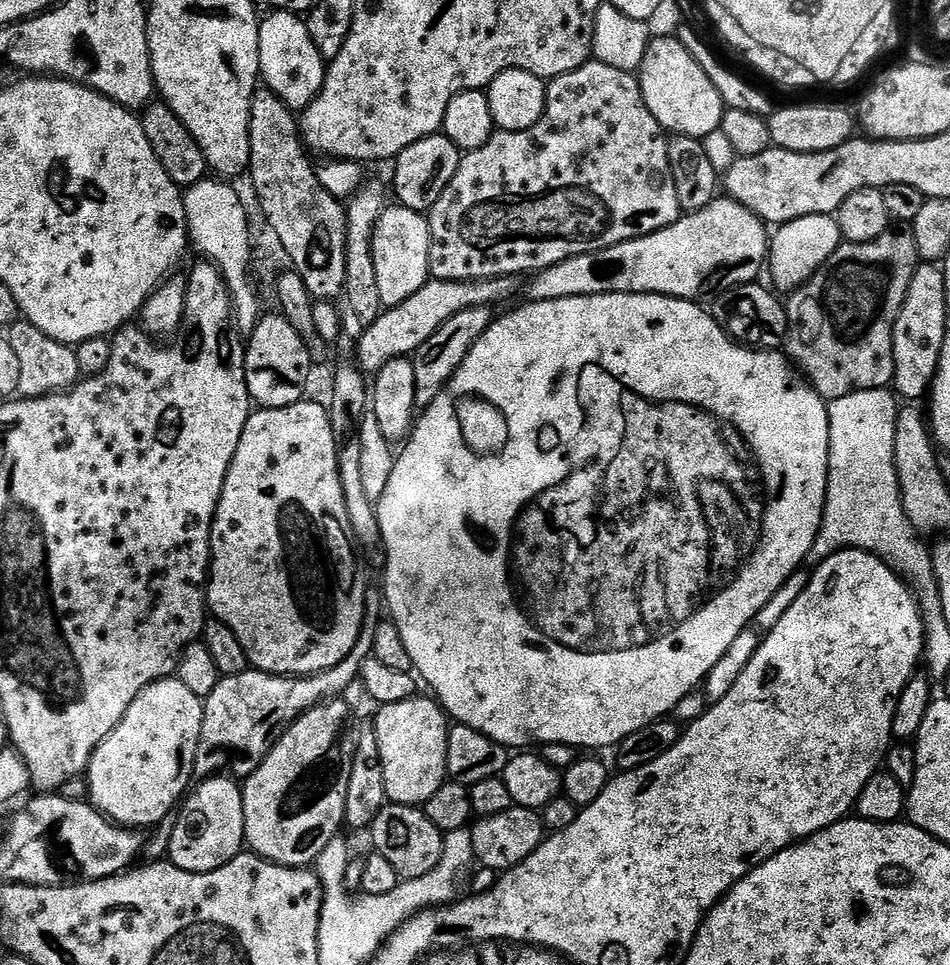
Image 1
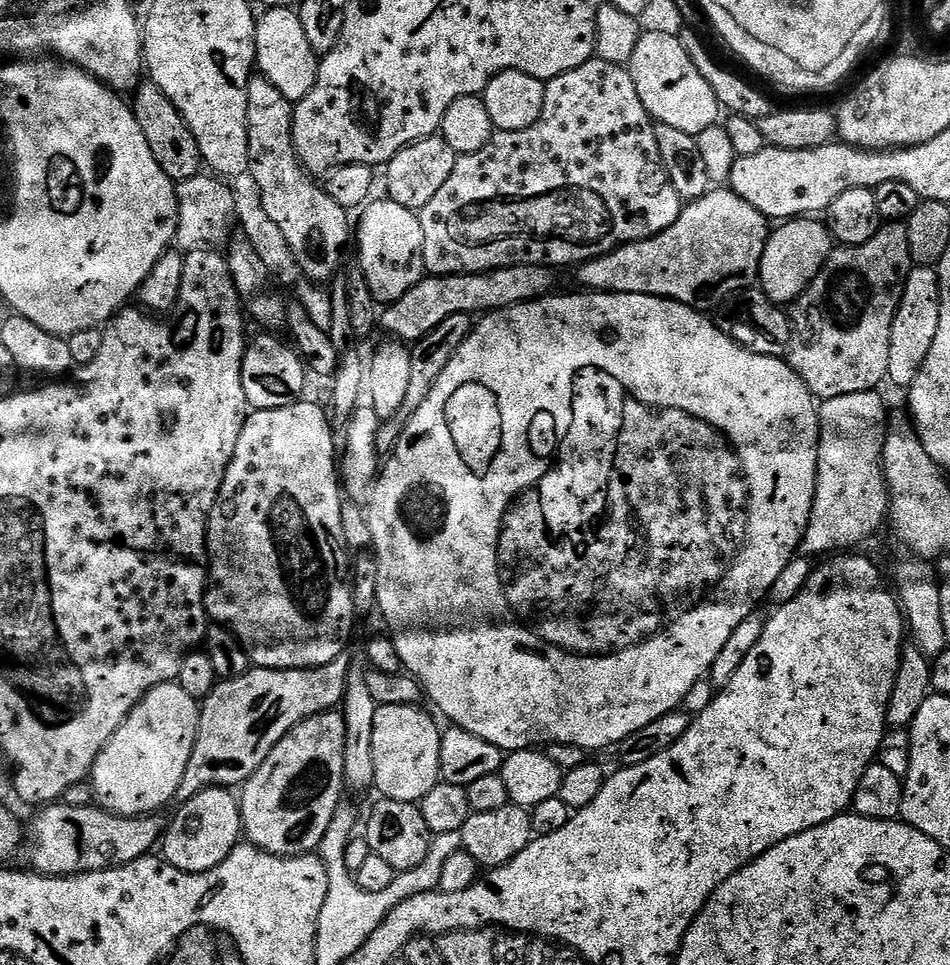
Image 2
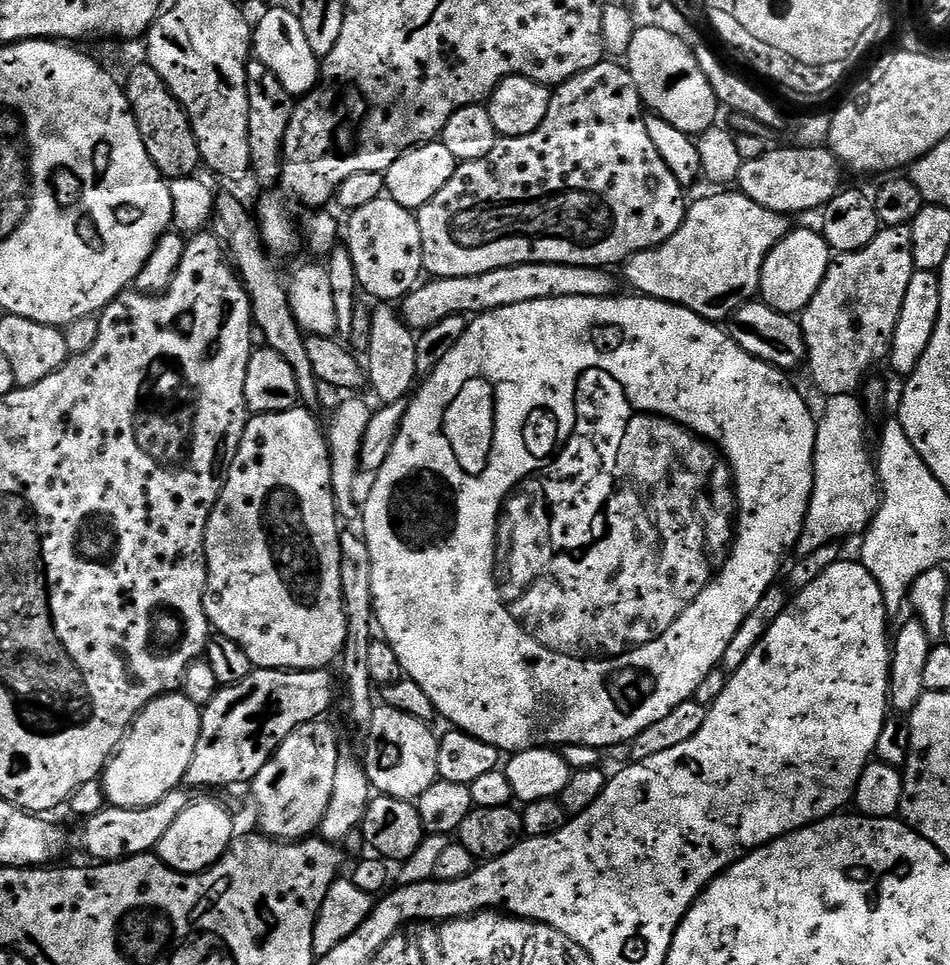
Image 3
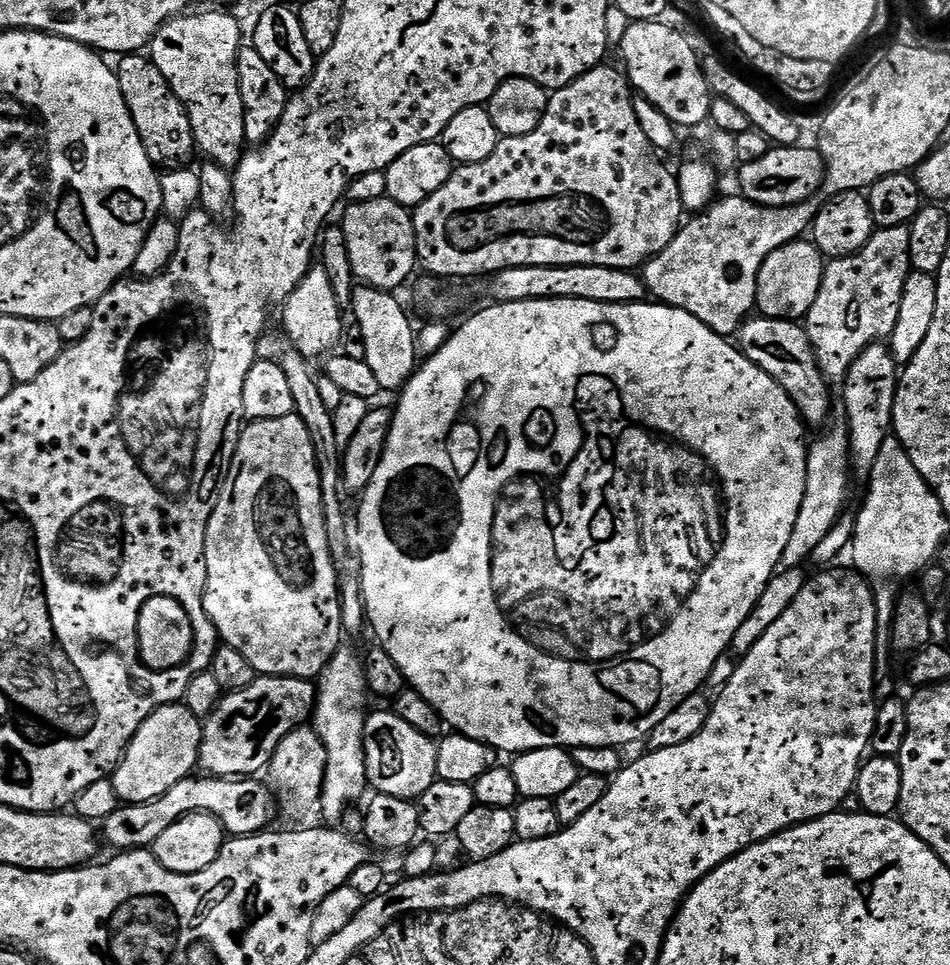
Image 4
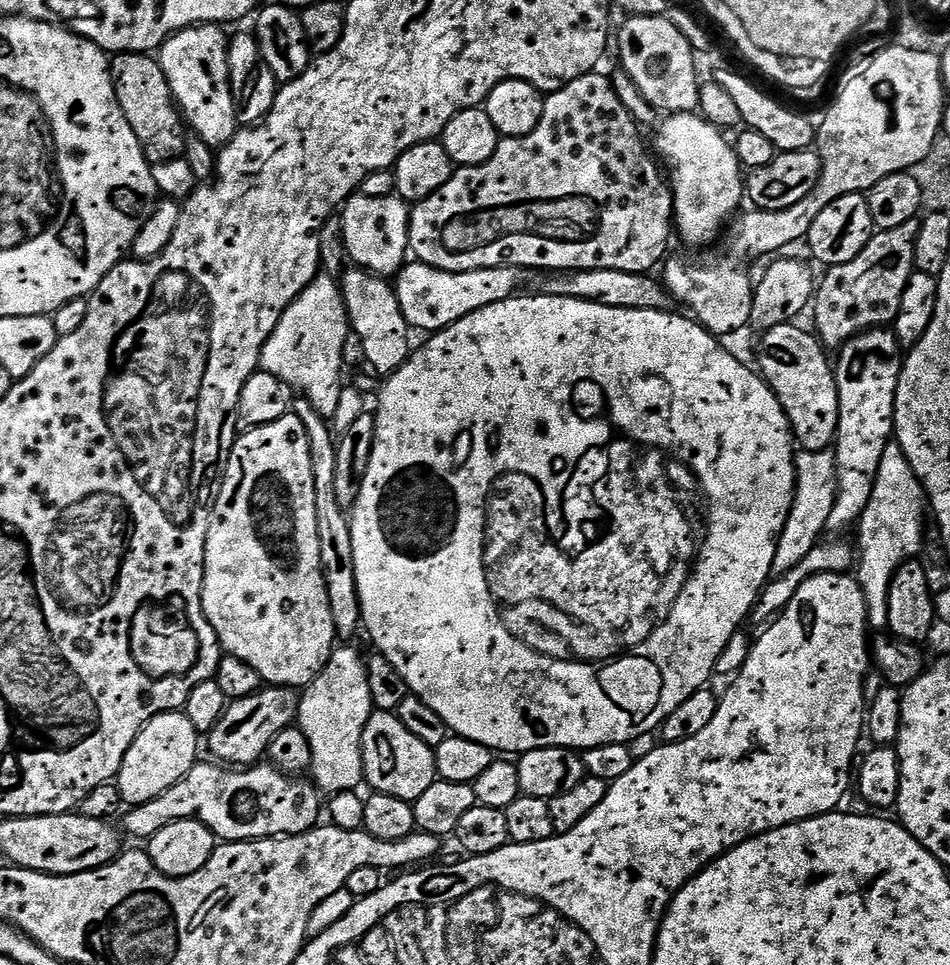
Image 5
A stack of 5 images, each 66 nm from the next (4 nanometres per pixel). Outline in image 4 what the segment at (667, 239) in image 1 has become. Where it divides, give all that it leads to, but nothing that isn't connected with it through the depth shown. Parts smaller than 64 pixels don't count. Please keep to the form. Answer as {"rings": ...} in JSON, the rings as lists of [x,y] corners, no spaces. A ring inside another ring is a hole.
{"rings":[[[735,195],[717,199],[703,212],[693,215],[670,246],[642,268],[644,287],[656,295],[653,297],[659,303],[685,308],[694,319],[706,322],[710,330],[726,337],[739,333],[740,325],[753,315],[756,283],[763,263],[780,247],[801,239],[822,207],[821,201],[813,198],[801,204],[767,208]]]}

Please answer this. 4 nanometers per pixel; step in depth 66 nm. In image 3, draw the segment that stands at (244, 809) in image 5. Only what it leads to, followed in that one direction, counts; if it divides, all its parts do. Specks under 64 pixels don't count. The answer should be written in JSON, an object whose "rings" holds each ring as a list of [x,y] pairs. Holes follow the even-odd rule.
{"rings":[[[177,790],[166,794],[166,798],[154,802],[154,806],[146,806],[145,808],[114,808],[106,806],[98,814],[89,816],[83,821],[84,829],[80,832],[80,844],[96,859],[93,860],[96,862],[125,860],[131,856],[143,856],[151,853],[156,844],[162,842],[162,834],[166,834],[166,830],[170,830],[170,826],[174,826],[174,818],[178,818],[178,814],[182,814],[182,810],[188,807],[190,796],[187,796],[187,794],[189,795],[187,791]]]}

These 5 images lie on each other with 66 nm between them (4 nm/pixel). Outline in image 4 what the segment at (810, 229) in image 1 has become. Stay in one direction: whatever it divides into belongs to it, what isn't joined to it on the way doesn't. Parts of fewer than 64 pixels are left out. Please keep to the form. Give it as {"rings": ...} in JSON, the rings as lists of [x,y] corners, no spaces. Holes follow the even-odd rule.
{"rings":[[[801,238],[780,247],[766,262],[758,274],[756,283],[756,308],[763,316],[774,320],[796,320],[807,317],[814,298],[822,286],[826,258],[819,252],[811,239]]]}

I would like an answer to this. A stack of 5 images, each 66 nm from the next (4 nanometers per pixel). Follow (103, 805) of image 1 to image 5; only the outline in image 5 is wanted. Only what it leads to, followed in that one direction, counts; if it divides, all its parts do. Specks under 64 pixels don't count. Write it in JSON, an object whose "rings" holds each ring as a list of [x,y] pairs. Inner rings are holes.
{"rings":[[[183,711],[158,714],[140,731],[130,746],[120,767],[118,787],[121,801],[125,805],[145,804],[158,794],[170,790],[190,769],[198,763],[196,747],[202,744],[201,737],[194,730],[194,722]]]}

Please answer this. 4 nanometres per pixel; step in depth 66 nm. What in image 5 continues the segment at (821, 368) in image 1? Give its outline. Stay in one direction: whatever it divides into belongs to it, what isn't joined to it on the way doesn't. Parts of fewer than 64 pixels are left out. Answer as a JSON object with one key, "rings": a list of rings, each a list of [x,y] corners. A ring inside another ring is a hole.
{"rings":[[[915,219],[894,226],[894,230],[877,231],[858,258],[833,264],[825,271],[828,273],[821,284],[819,281],[810,308],[816,323],[814,332],[821,344],[836,350],[860,332],[883,328],[895,321],[898,306],[902,306],[902,290],[906,290],[906,282],[910,282],[916,266],[914,242],[919,229],[920,220]]]}

